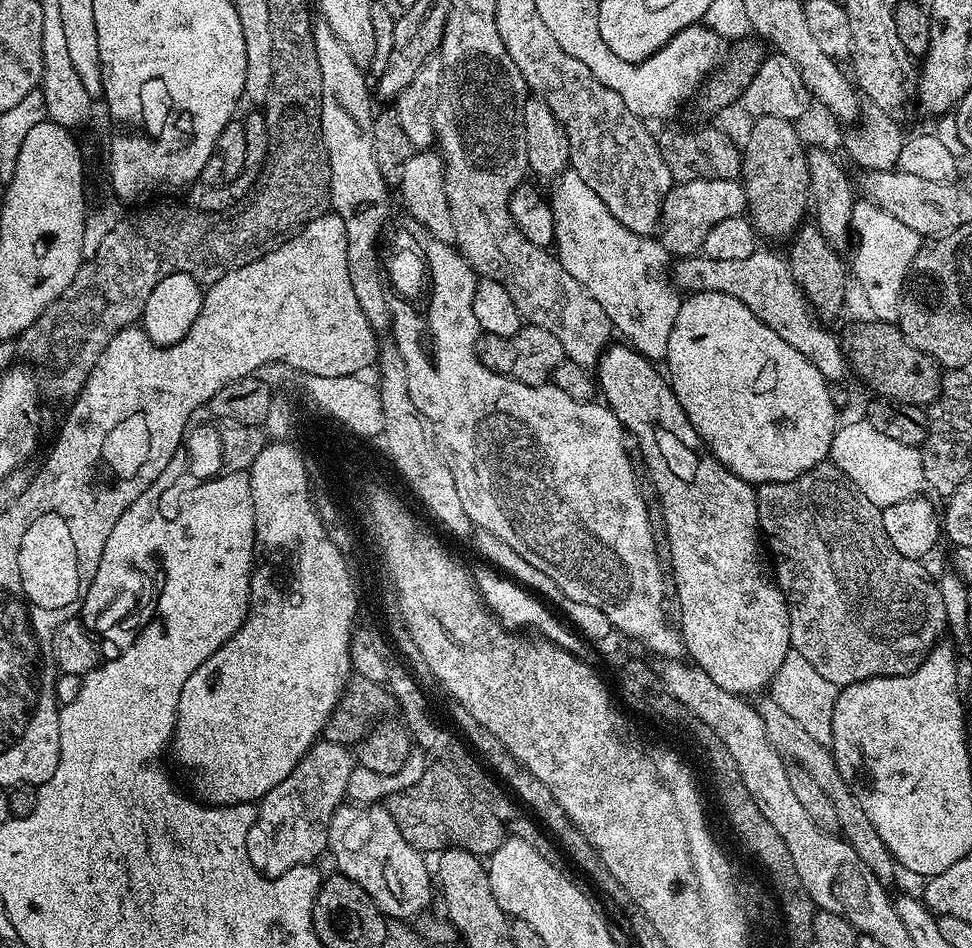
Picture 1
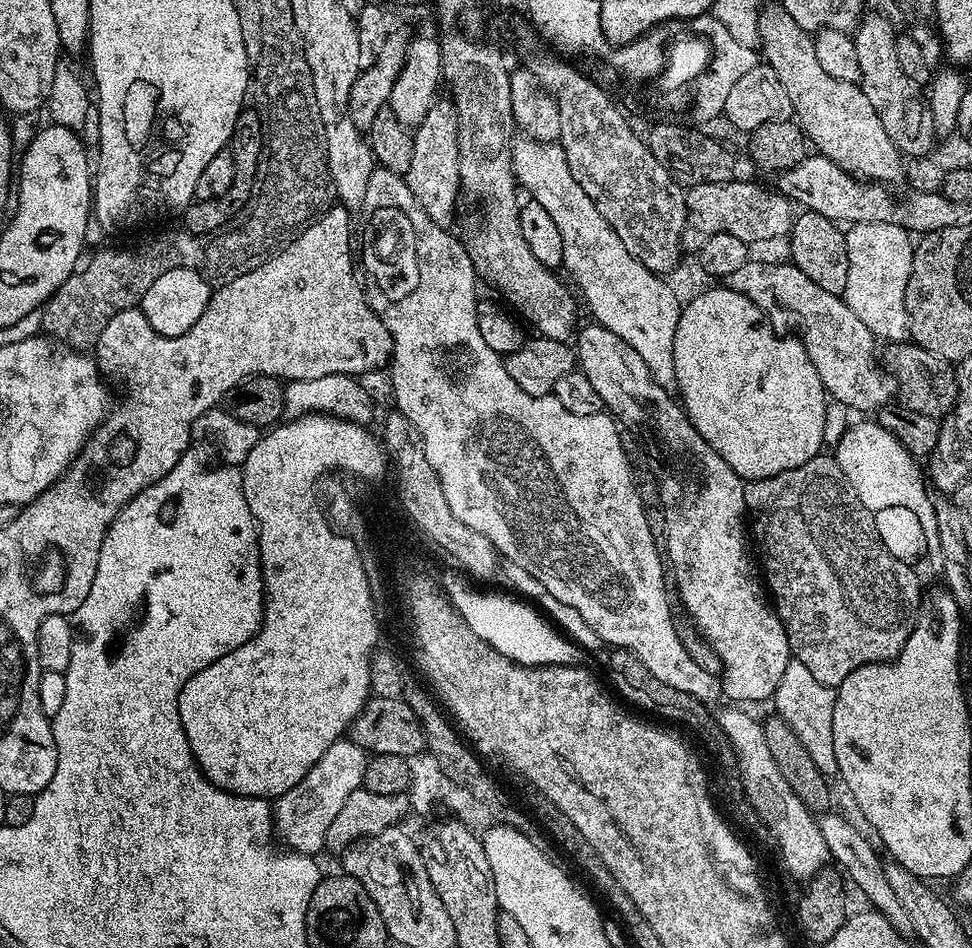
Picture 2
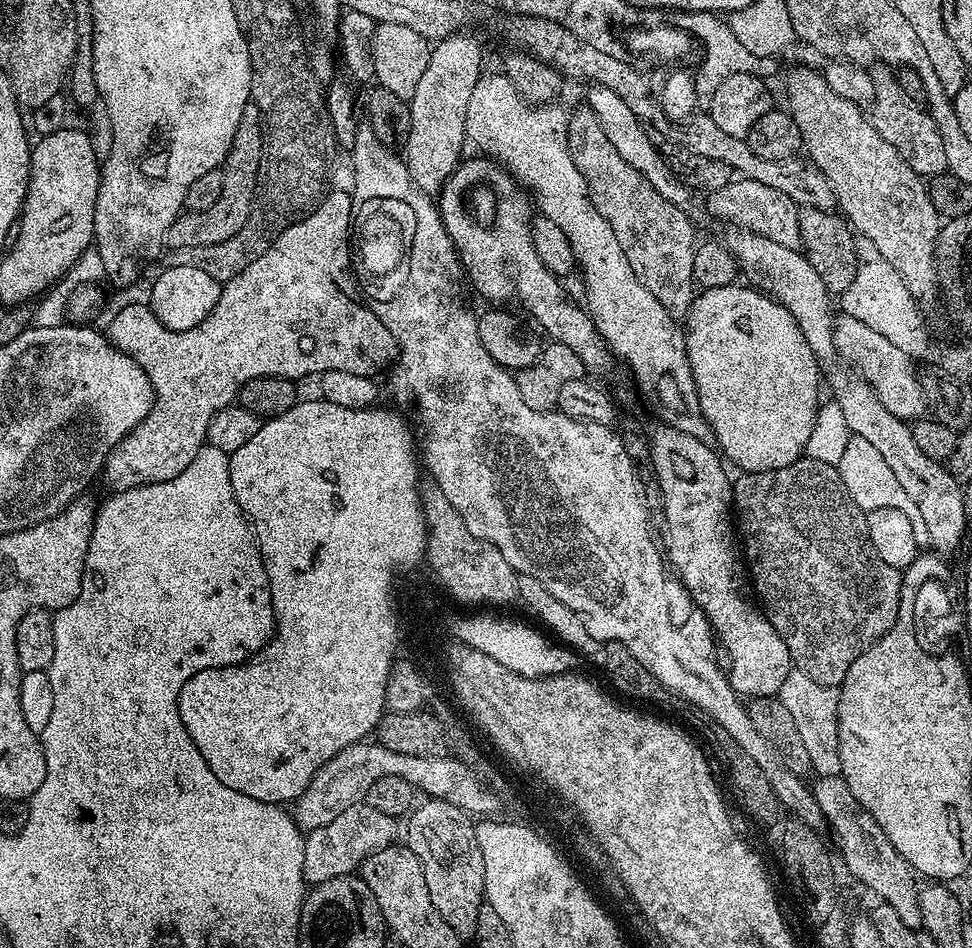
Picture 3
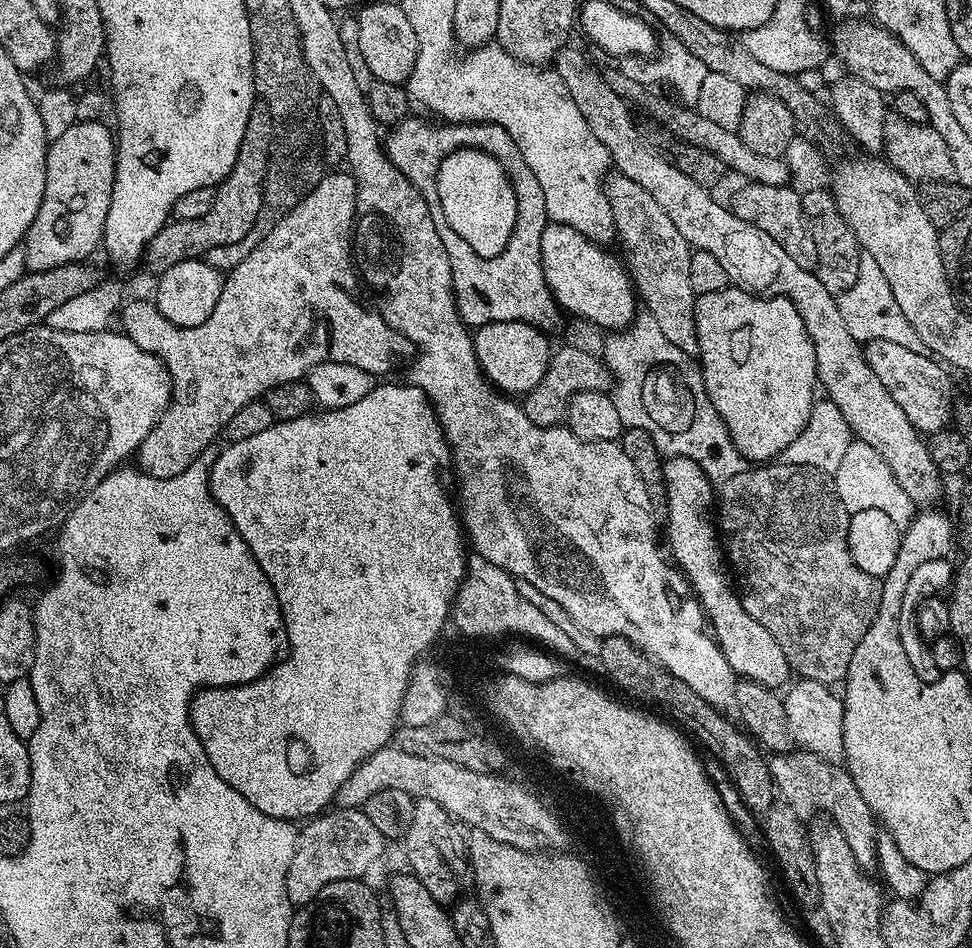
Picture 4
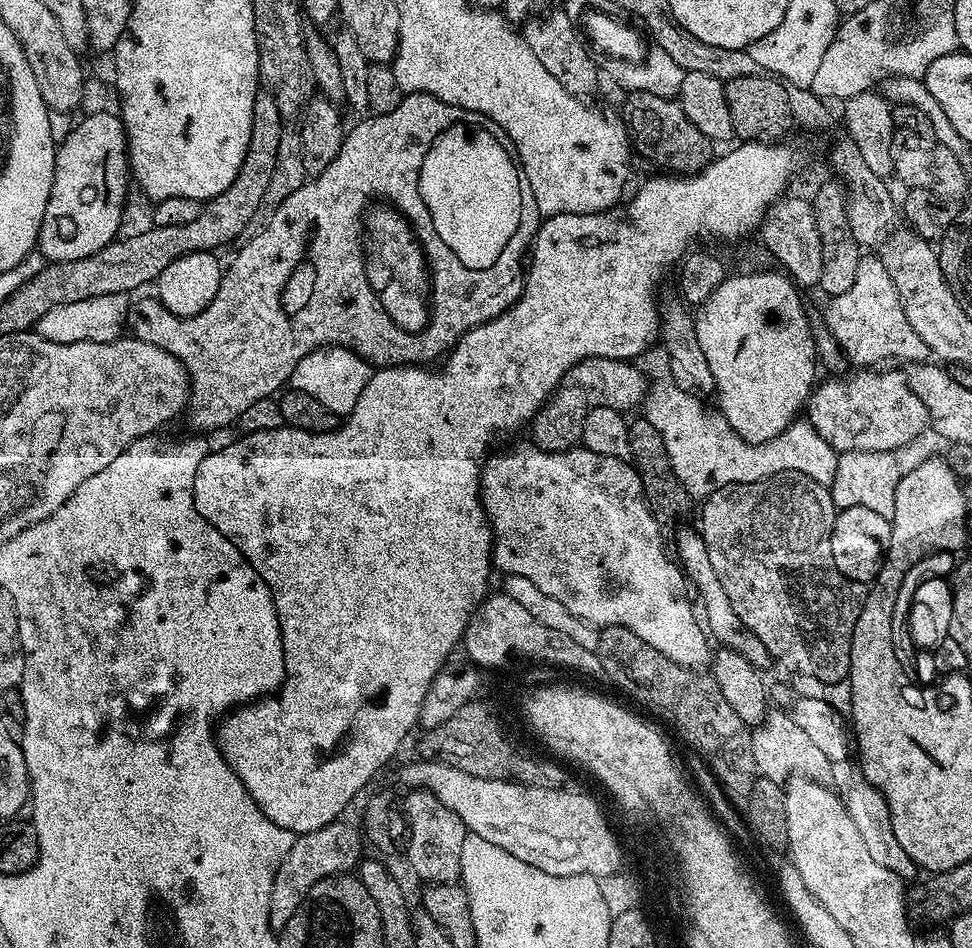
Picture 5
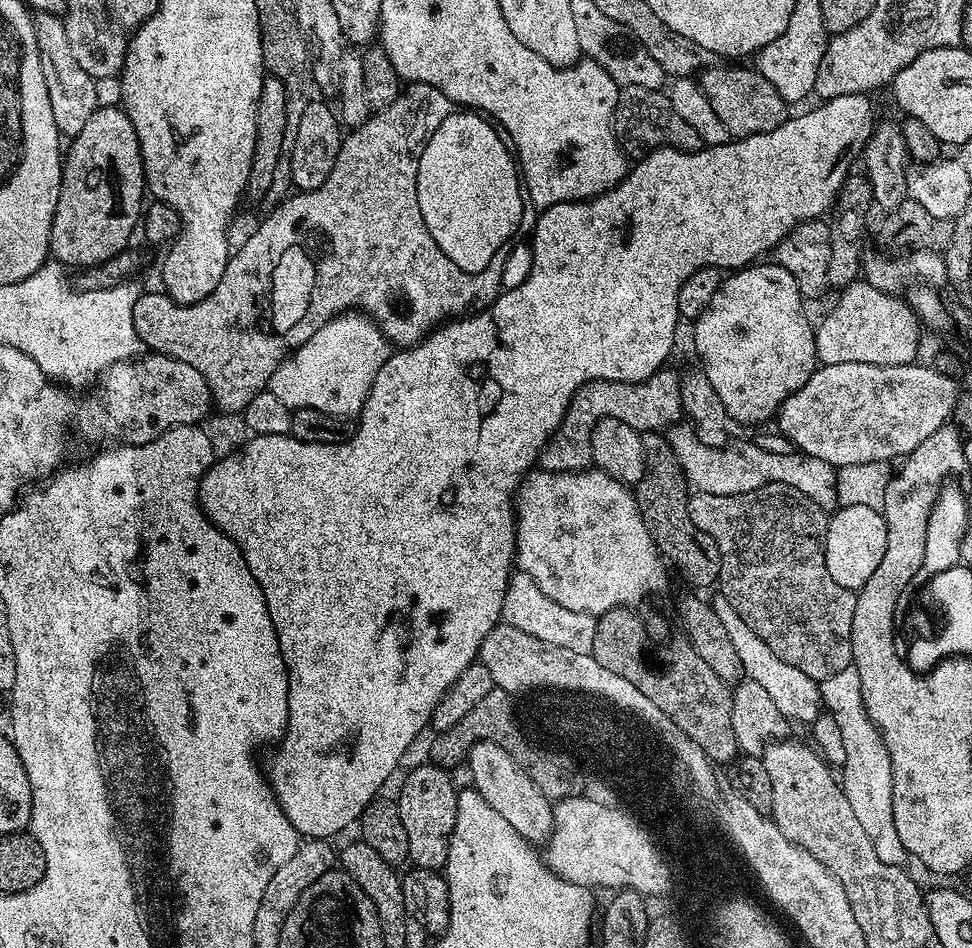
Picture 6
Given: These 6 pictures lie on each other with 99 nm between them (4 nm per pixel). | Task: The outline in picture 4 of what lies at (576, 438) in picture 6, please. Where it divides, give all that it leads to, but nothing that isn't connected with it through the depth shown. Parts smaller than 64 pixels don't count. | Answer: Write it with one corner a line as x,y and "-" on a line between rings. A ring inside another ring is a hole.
560,348
551,353
546,374
542,374
542,382
534,386
534,390
526,393
522,407
526,418
534,422
534,426
554,428
565,423
568,407
579,392
608,392
613,387
612,372
605,366
603,359
584,348

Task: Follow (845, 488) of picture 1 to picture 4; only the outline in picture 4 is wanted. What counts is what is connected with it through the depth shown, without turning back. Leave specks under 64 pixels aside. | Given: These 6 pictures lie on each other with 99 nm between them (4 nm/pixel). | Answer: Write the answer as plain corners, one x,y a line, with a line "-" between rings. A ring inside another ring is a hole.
764,462
759,466
745,467
742,474
734,474
734,478
726,478
726,482
719,485
718,488
718,528
722,533
722,551
731,571
732,568
736,571
734,580
738,585
738,595
746,614
750,614
750,618
754,618
754,622
762,622
762,626
766,626
766,630
774,636
774,642
778,642
778,646
782,646
782,654
786,654
788,667
797,677
822,682
829,686
839,685
843,681
850,666
850,657
854,655
854,646
858,646
858,642
862,642
862,634
866,634
866,630
870,630
874,618
878,615
878,606
880,605
881,577
863,572
854,562
848,549
849,515
846,506
843,505
836,493
833,477
827,472
810,466

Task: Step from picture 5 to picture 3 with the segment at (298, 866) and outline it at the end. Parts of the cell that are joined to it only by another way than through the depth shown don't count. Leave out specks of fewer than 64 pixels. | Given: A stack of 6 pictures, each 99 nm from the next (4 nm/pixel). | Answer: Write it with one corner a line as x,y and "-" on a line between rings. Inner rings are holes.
366,802
350,806
350,810
342,810
334,822
326,822
326,826
307,833
304,842
305,881
315,886
330,882
330,878
353,875
370,854
397,843
396,824
397,817
382,814
382,810
374,810
374,806

